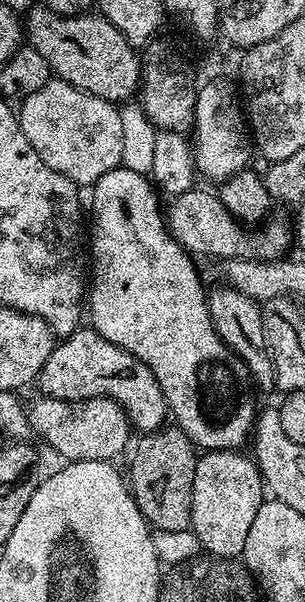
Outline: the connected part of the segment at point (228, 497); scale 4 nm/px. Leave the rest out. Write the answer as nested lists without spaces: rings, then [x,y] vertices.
[[[217,449],[196,458],[190,528],[205,554],[239,558],[246,547],[246,535],[254,523],[254,515],[258,515],[258,507],[266,500],[260,469],[251,456],[244,455],[240,451]]]

